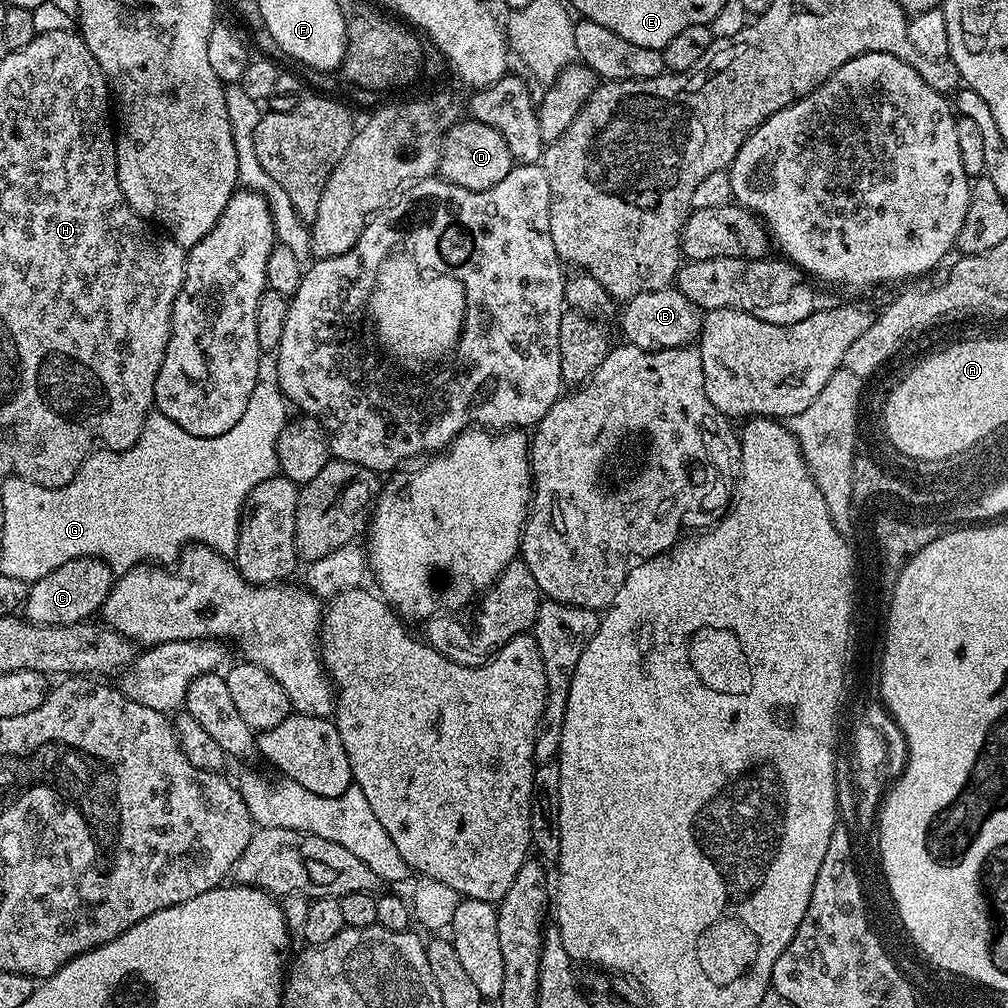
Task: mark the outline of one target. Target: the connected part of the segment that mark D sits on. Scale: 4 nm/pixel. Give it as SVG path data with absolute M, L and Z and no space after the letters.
M471 118L461 119L452 125L444 145L440 151L439 175L450 184L457 184L466 190L481 192L490 190L490 186L498 186L506 174L514 167L510 154L510 146L506 146L506 138L494 130L494 126L486 126Z

